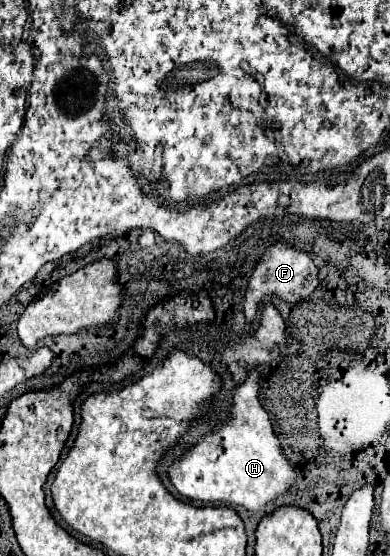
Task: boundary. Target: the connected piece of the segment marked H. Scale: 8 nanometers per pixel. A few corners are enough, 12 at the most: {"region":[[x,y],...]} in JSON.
{"region":[[237,387],[231,421],[169,467],[189,499],[255,513],[297,473],[259,401]]}

